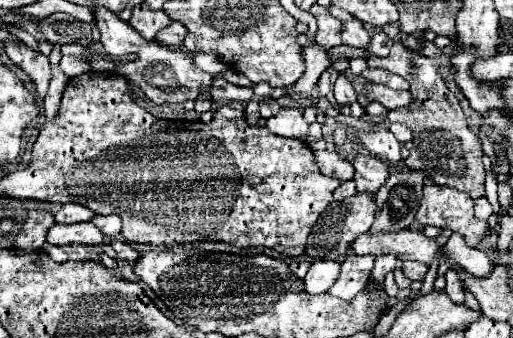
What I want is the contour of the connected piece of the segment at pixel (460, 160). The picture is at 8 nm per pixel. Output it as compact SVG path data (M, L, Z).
M344 43L340 47L332 47L332 51L326 51L326 55L328 57L344 57L346 55L346 59L366 57L368 67L380 67L390 73L398 73L406 81L410 79L408 91L410 91L412 99L416 99L416 103L412 103L412 107L400 107L400 109L388 113L390 121L410 127L418 139L416 147L414 147L414 139L412 139L410 155L404 161L406 167L424 171L438 185L448 185L458 191L466 191L472 199L478 199L480 195L484 195L484 175L486 173L484 173L484 163L482 163L480 139L468 129L466 117L460 109L460 103L456 101L454 93L446 87L446 83L438 71L438 65L432 59L424 57L418 51L410 51L402 43L394 43L388 57L374 57L374 55L370 57L366 51L348 47Z

